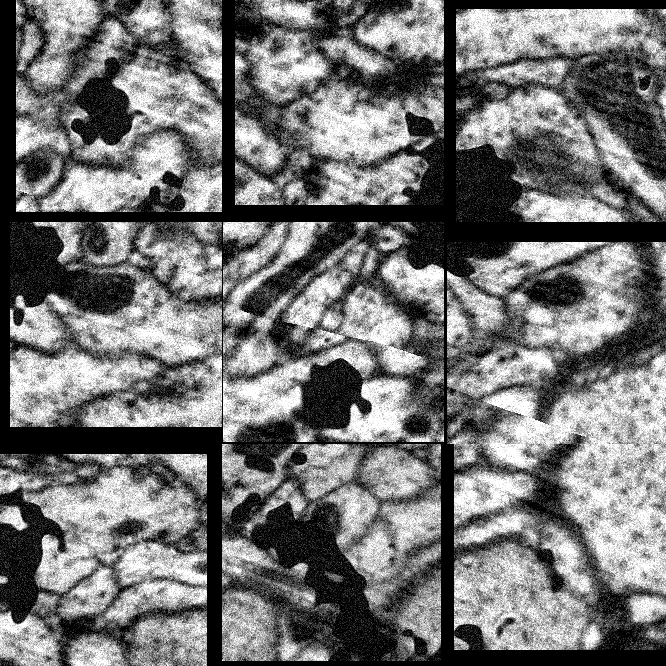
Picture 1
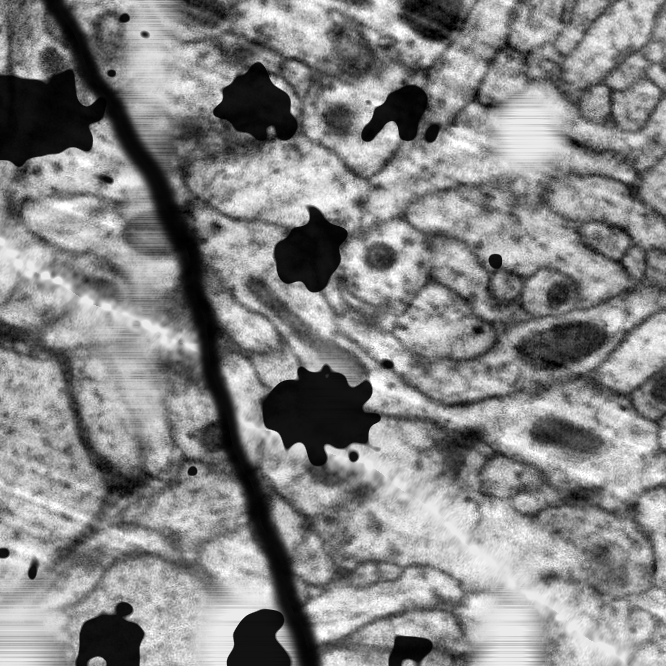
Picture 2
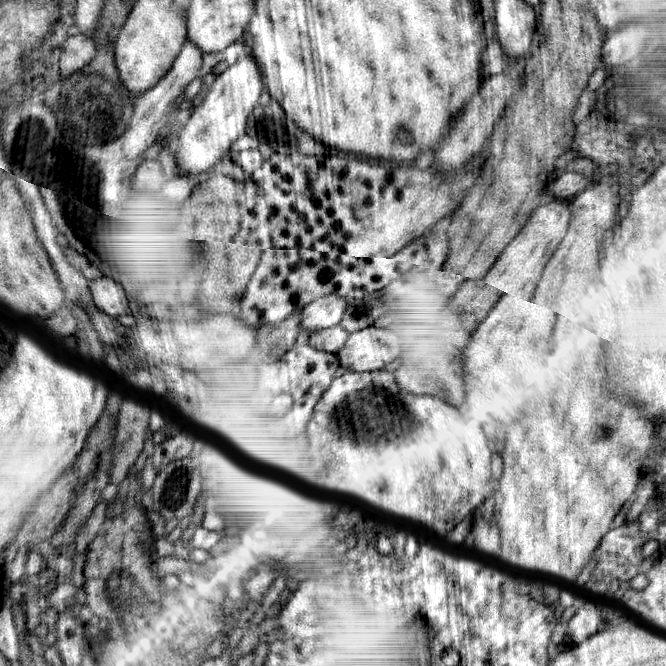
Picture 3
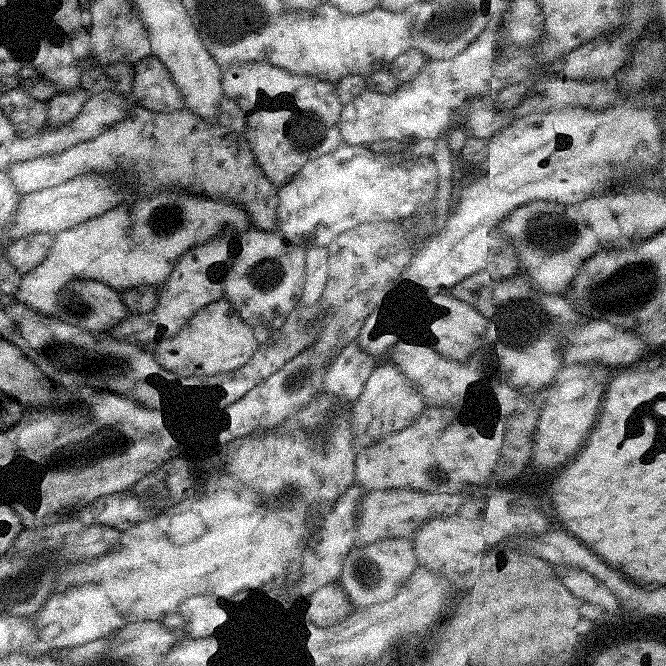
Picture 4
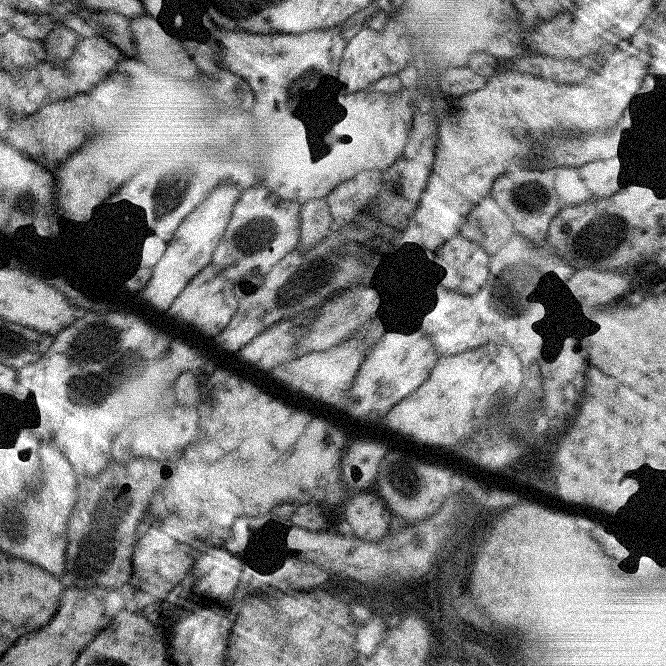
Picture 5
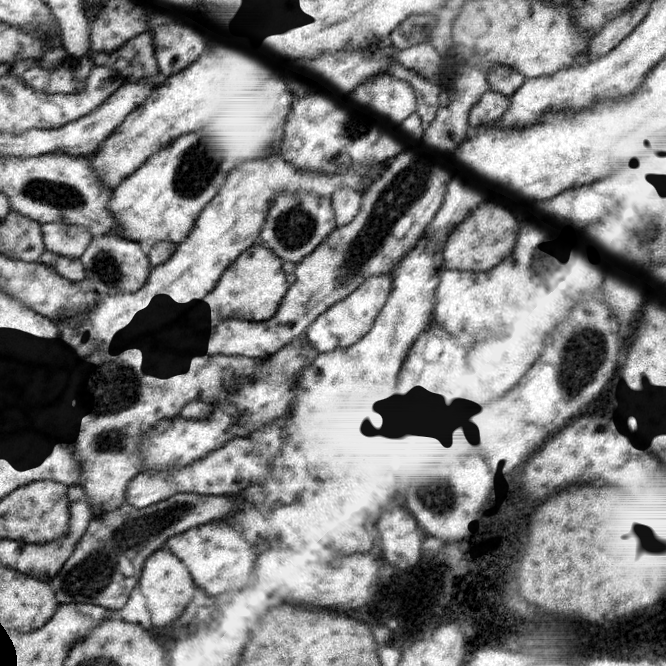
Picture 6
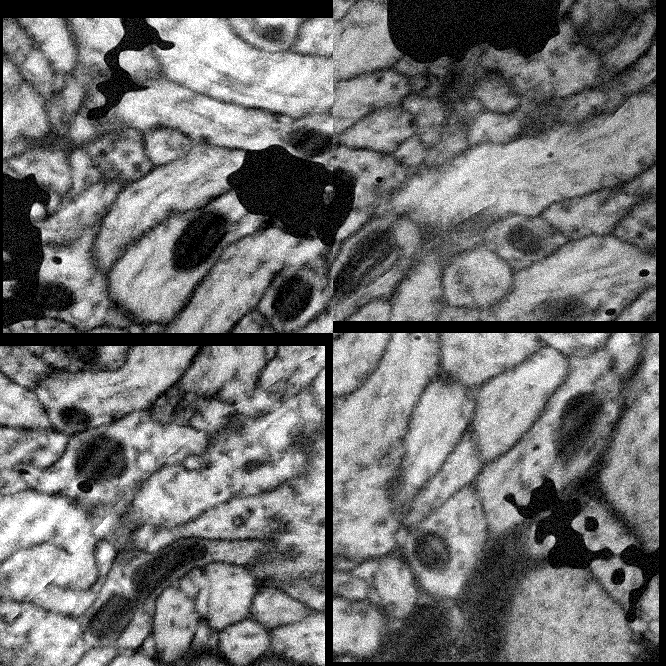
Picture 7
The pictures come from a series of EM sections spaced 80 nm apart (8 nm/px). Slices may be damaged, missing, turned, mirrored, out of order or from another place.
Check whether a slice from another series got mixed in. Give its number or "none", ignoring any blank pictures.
3

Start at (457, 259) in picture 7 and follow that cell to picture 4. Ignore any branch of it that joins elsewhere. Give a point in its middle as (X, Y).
(453, 328)

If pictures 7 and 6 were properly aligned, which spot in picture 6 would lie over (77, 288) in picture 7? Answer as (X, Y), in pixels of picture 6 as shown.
(87, 192)

